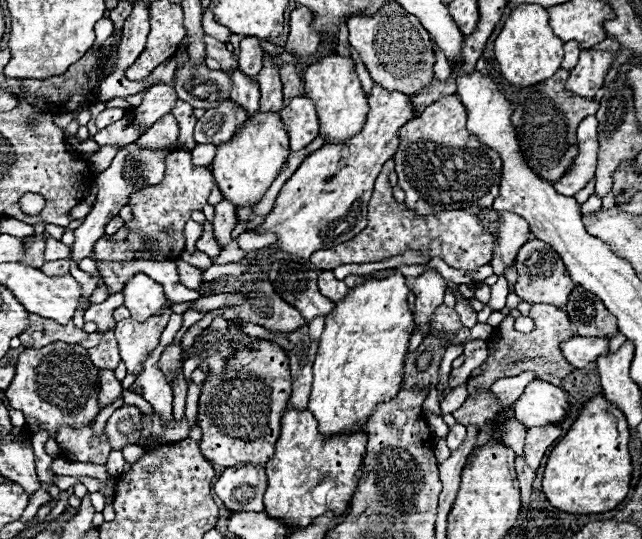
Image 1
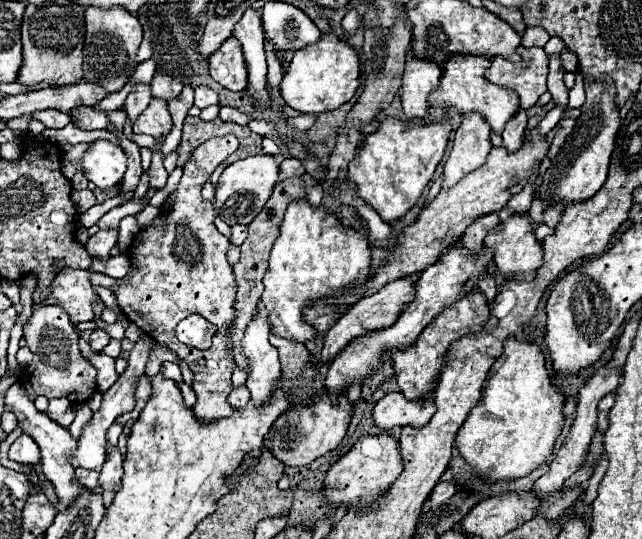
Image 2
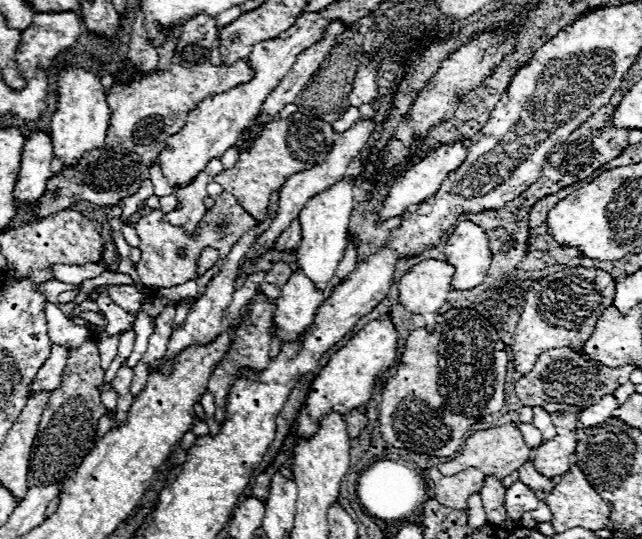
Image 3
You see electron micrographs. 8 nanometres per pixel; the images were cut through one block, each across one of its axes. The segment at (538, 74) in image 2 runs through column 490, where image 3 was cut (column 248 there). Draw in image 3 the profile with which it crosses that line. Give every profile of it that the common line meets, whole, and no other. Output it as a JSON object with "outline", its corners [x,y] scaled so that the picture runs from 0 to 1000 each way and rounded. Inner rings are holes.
{"outline":[[[312,26],[308,33],[287,45],[287,63],[277,74],[271,108],[274,119],[268,119],[268,130],[212,141],[199,160],[178,156],[174,171],[165,178],[165,189],[174,204],[174,223],[162,275],[134,282],[118,308],[100,312],[93,327],[78,330],[72,341],[72,360],[56,378],[40,386],[40,393],[72,404],[84,393],[109,386],[121,371],[137,371],[168,390],[165,382],[181,382],[190,367],[206,364],[218,349],[218,334],[234,330],[237,293],[243,293],[259,275],[259,256],[274,249],[290,230],[290,215],[321,178],[355,171],[358,163],[383,156],[396,145],[396,130],[389,126],[386,111],[371,111],[361,122],[327,119],[333,71],[336,33]]]}

